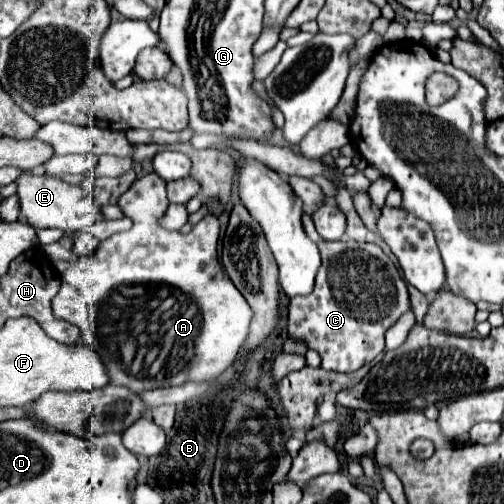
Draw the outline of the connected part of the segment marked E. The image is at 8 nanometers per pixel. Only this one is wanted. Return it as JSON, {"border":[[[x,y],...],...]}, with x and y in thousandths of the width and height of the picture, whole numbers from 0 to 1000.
{"border":[[[40,343],[40,351],[28,363],[32,387],[40,395],[40,427],[56,446],[71,454],[111,450],[131,462],[179,458],[179,450],[198,435],[198,411],[159,367],[139,367],[103,347],[63,347],[63,343]]]}

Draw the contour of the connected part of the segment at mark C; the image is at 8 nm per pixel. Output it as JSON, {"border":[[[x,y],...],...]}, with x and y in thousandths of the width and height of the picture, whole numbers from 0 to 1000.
{"border":[[[639,478],[639,526],[615,585],[579,589],[571,621],[575,669],[599,673],[639,708],[647,736],[698,740],[762,696],[762,661],[813,613],[810,573],[786,526],[738,482]]]}

